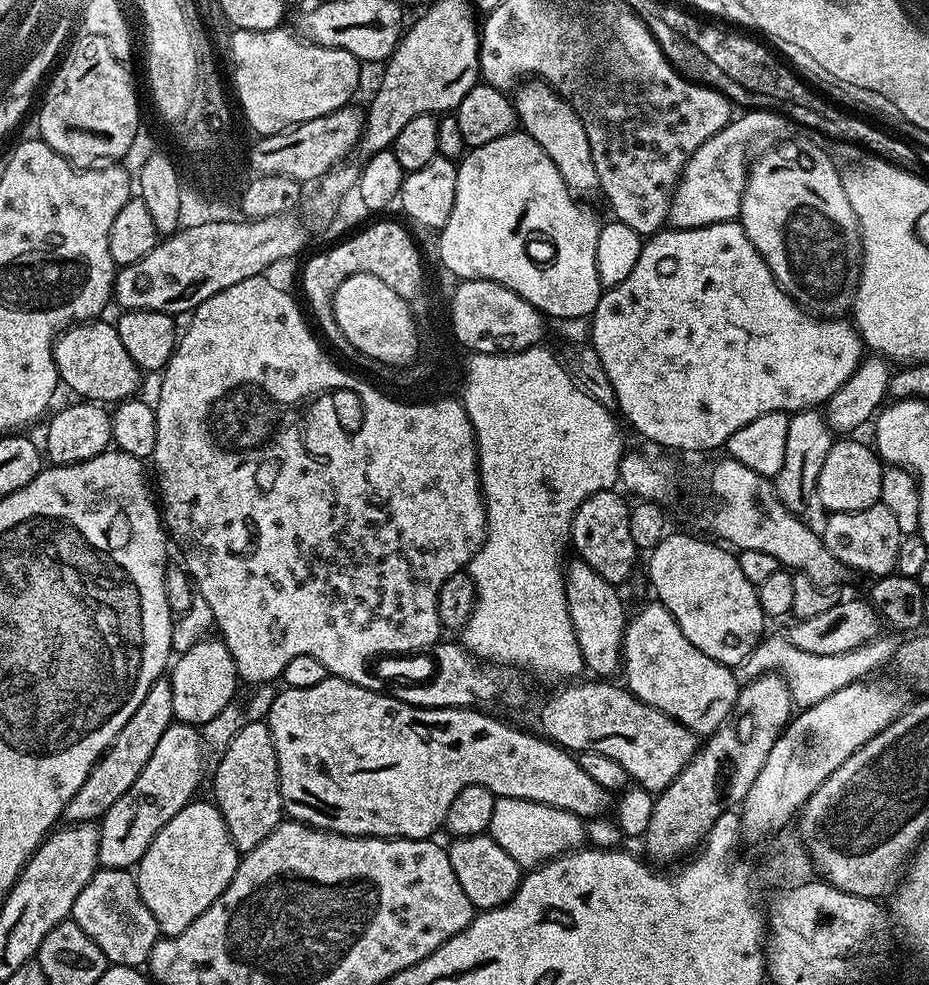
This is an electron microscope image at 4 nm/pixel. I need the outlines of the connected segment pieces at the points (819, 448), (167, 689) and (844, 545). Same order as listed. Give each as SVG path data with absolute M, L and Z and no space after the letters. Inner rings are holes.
M806 408L793 412L788 418L786 430L786 455L782 462L782 470L774 477L777 494L786 510L804 514L808 503L813 503L818 482L818 470L822 470L822 462L826 462L826 454L834 443L834 434L828 429L823 415L816 408Z
M161 678L154 681L150 690L146 690L146 698L130 714L130 722L118 730L114 742L105 750L103 756L96 761L96 764L88 772L86 782L78 786L78 794L64 807L63 819L68 824L90 824L99 821L134 786L134 781L138 774L142 774L146 762L150 762L150 754L154 754L158 747L158 741L162 739L162 734L174 723L174 690L171 679Z
M879 503L857 512L834 512L827 517L822 539L830 554L853 573L865 572L868 578L891 576L897 571L902 539L898 522L886 505Z

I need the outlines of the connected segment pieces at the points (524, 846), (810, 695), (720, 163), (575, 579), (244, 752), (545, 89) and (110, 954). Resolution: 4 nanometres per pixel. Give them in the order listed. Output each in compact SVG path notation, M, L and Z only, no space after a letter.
M499 797L494 806L494 818L490 818L487 835L491 836L514 862L518 862L521 870L531 870L545 864L556 856L566 852L574 852L585 843L585 821L566 810L558 810L554 806L546 806L529 800Z
M880 634L856 649L847 650L846 653L819 655L800 650L789 639L783 635L780 636L765 635L760 644L754 646L754 650L750 650L747 658L742 663L735 665L734 671L737 681L740 682L765 676L767 672L777 673L787 682L792 695L792 703L800 710L822 702L822 698L830 698L830 694L834 694L834 690L842 690L846 686L861 683L865 678L871 677L875 673L872 672L875 668L882 667L887 660L889 663L895 657L898 647L895 635L892 637Z
M748 110L737 115L714 138L706 138L698 150L686 162L680 181L670 202L668 224L674 228L701 228L707 224L721 224L736 220L740 215L740 203L748 181L750 155L744 144L752 144L767 132L776 132L786 124L783 115L767 110Z
M572 558L567 561L564 574L564 593L570 610L570 622L574 626L574 638L578 638L578 650L582 650L584 667L593 677L612 678L619 673L624 659L624 631L629 613L624 612L621 589L606 582L585 560Z
M267 723L251 724L237 734L219 757L216 781L212 784L214 803L220 809L237 853L254 850L282 822L285 815L280 797L280 771L274 738Z
M536 78L521 83L515 89L514 103L519 127L530 138L534 138L534 142L538 142L546 154L550 154L550 162L558 166L558 174L562 174L568 189L580 198L584 198L587 192L595 193L600 187L600 179L594 170L590 142L586 138L579 114L566 101L561 100L551 86Z
M101 867L82 886L82 894L72 907L71 919L102 950L109 965L121 964L127 968L147 965L150 954L162 933L154 914L142 902L135 875L122 868Z

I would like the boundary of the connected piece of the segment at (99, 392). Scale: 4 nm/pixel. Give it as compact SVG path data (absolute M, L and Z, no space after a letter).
M104 318L85 320L82 324L73 324L71 328L64 329L56 338L56 345L52 348L56 369L60 375L60 384L73 392L73 397L80 400L103 402L112 406L121 400L130 400L137 395L140 388L142 373L134 358L126 354L126 346L122 346L122 338L118 338L115 323L104 321Z

